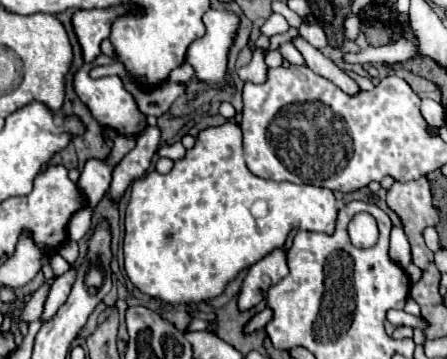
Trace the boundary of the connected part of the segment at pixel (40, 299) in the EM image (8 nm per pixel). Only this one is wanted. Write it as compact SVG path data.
M41 284L39 286L39 290L33 294L33 298L29 300L29 304L25 304L25 308L23 308L23 312L21 312L21 316L19 316L19 320L21 322L25 322L25 324L31 324L31 322L35 322L35 320L39 320L41 318L41 306L45 304L45 298L47 298L47 292L49 292L49 286L47 284Z

